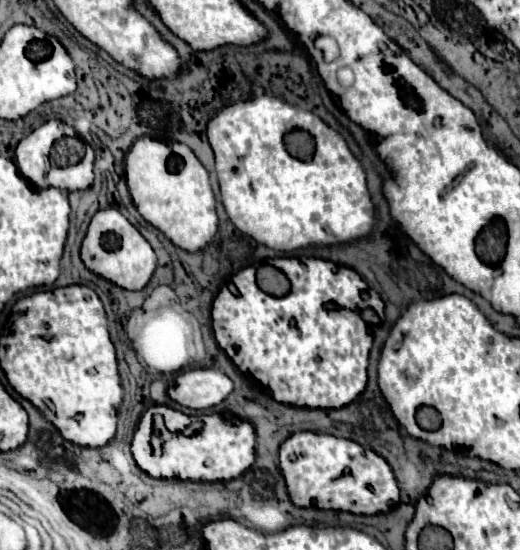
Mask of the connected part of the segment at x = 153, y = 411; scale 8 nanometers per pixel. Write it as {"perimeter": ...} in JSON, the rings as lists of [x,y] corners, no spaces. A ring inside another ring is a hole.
{"perimeter":[[[156,404],[150,406],[142,414],[138,430],[134,432],[134,440],[132,440],[132,454],[136,464],[154,478],[178,478],[192,482],[218,482],[218,480],[238,478],[254,464],[254,444],[256,444],[254,426],[248,420],[240,420],[236,416],[222,416],[222,418],[226,422],[222,422],[220,416],[216,414],[214,418],[202,418],[204,426],[192,436],[186,436],[184,428],[192,422],[190,416],[184,416],[182,412],[174,412],[166,406],[156,406]],[[156,414],[164,416],[164,426],[172,434],[172,438],[162,440],[158,448],[152,446],[156,438],[156,426],[154,426]]]}

